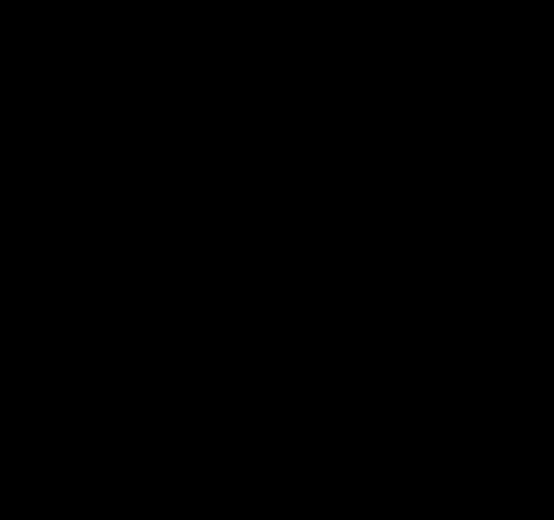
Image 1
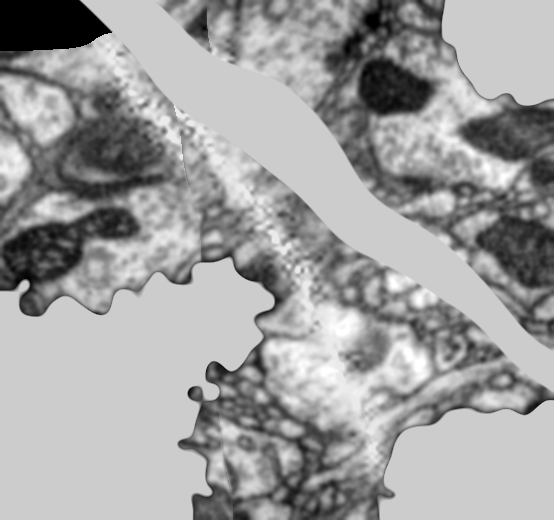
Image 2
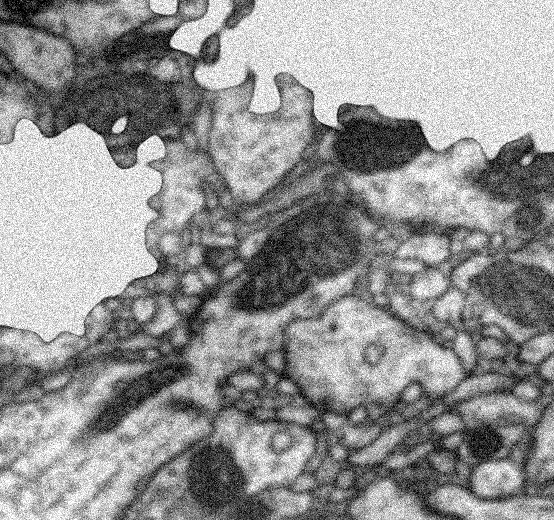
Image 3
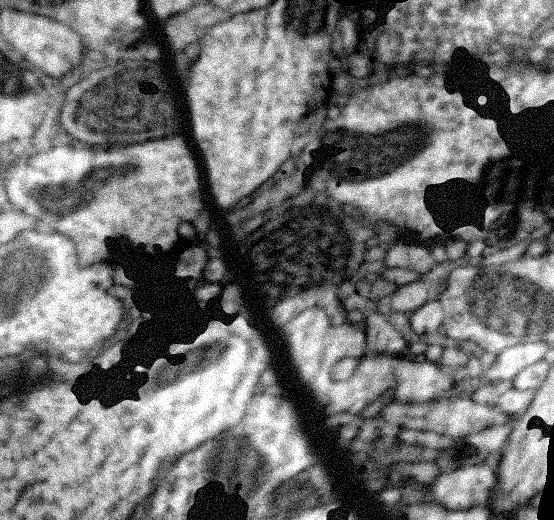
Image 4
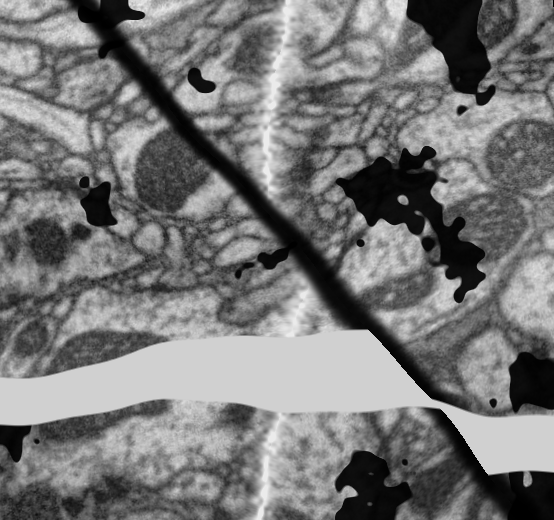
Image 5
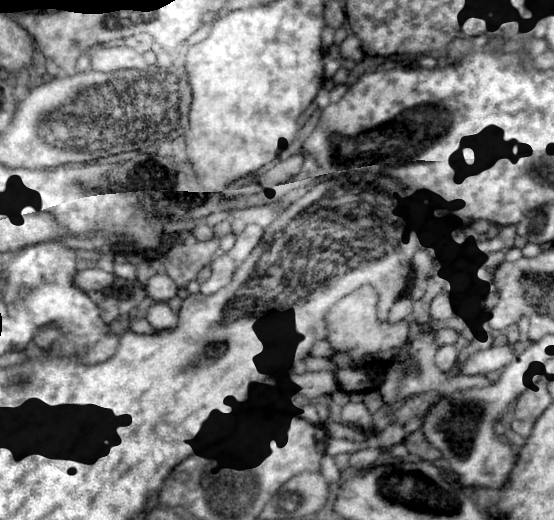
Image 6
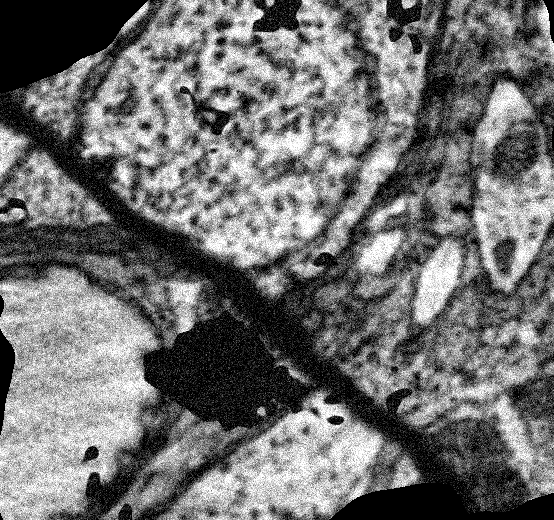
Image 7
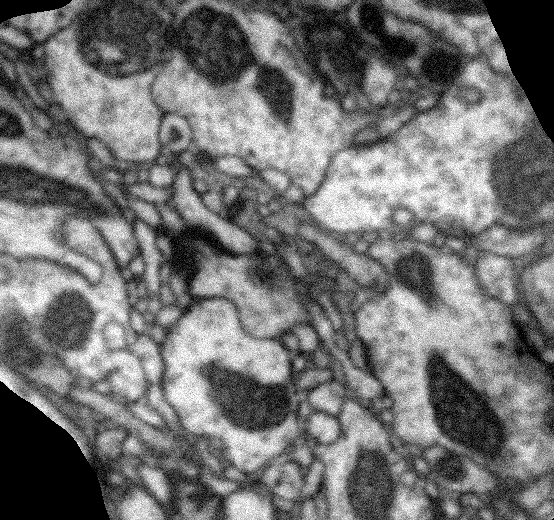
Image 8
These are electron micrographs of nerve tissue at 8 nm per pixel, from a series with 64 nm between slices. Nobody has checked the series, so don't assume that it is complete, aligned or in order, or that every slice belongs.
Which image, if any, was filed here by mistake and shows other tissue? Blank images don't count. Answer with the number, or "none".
7

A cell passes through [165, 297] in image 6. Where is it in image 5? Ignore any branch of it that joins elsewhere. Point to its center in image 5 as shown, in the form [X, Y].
[375, 147]

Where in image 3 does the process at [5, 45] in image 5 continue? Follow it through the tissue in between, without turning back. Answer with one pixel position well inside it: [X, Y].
[494, 479]

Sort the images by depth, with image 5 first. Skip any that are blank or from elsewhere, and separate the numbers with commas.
5, 8, 2, 3, 4, 6

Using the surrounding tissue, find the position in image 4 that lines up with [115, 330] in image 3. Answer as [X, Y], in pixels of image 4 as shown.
[133, 321]

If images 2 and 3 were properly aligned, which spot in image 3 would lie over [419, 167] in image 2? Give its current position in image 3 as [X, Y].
[408, 214]

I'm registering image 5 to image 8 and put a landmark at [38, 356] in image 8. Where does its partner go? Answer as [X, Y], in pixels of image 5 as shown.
[250, 11]

